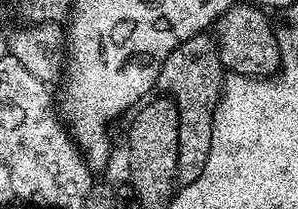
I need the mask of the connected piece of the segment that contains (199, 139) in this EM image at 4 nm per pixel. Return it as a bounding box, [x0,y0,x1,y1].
[156,33,223,184]

